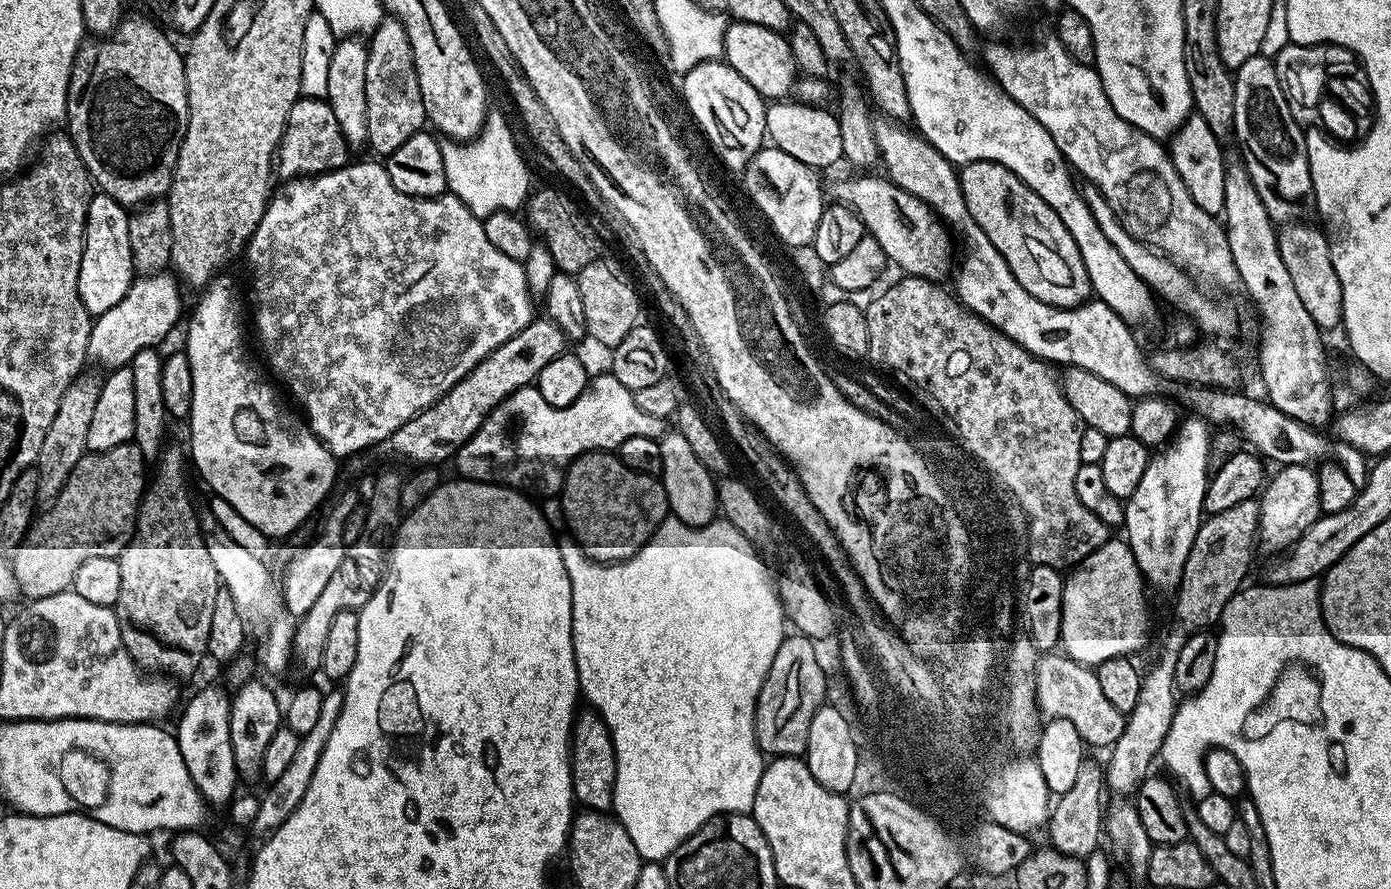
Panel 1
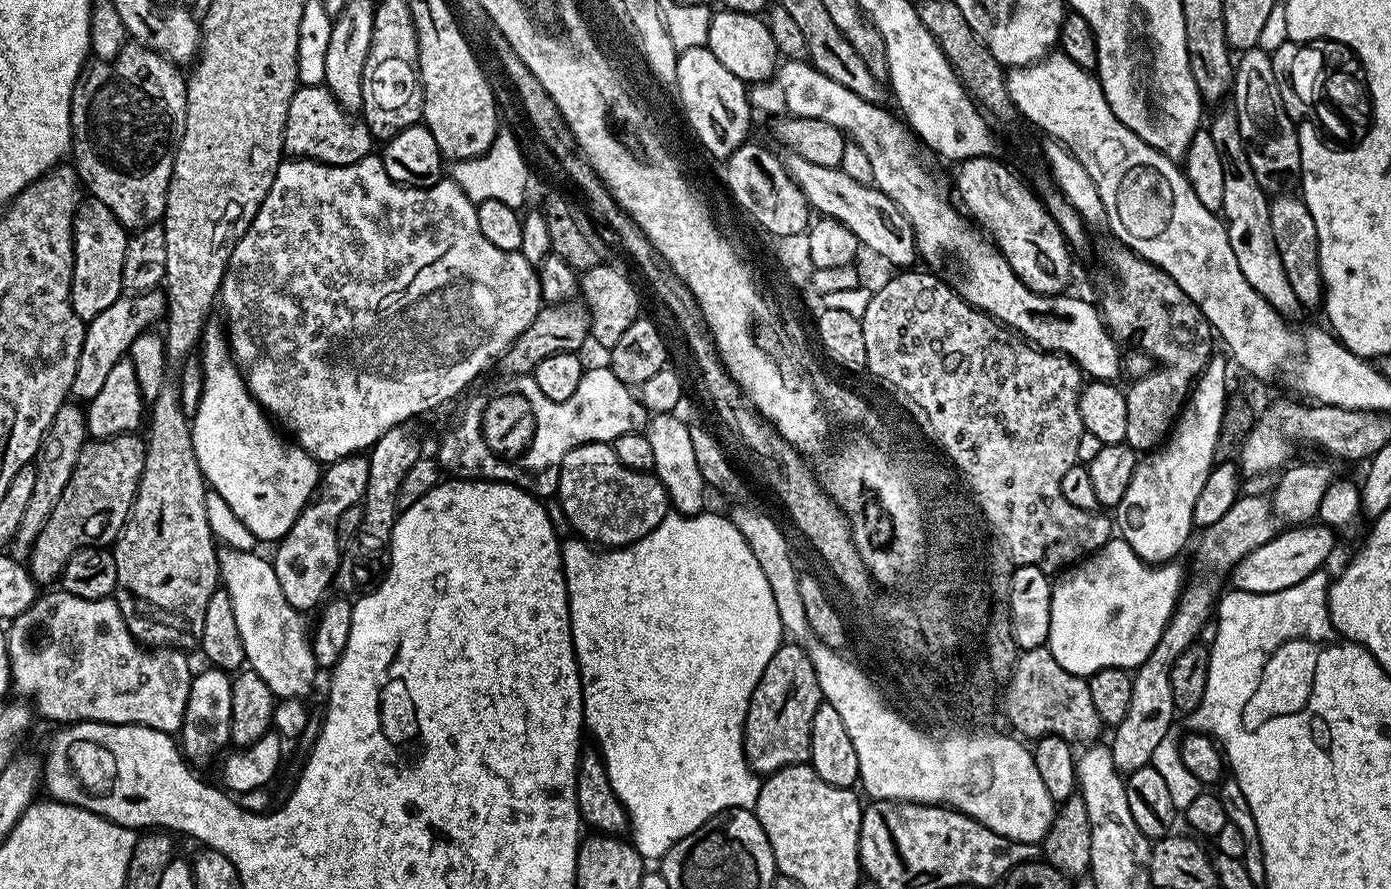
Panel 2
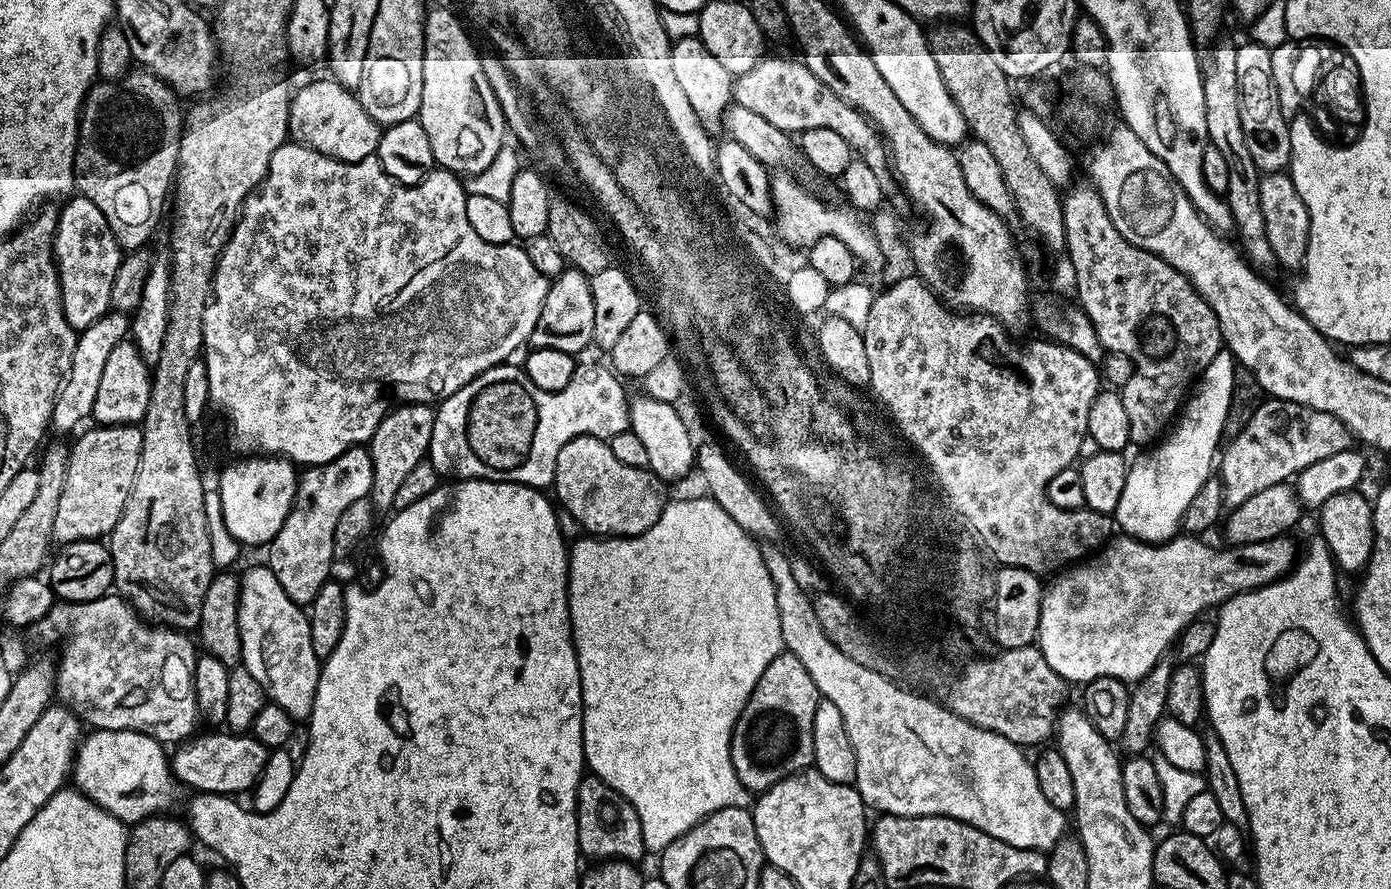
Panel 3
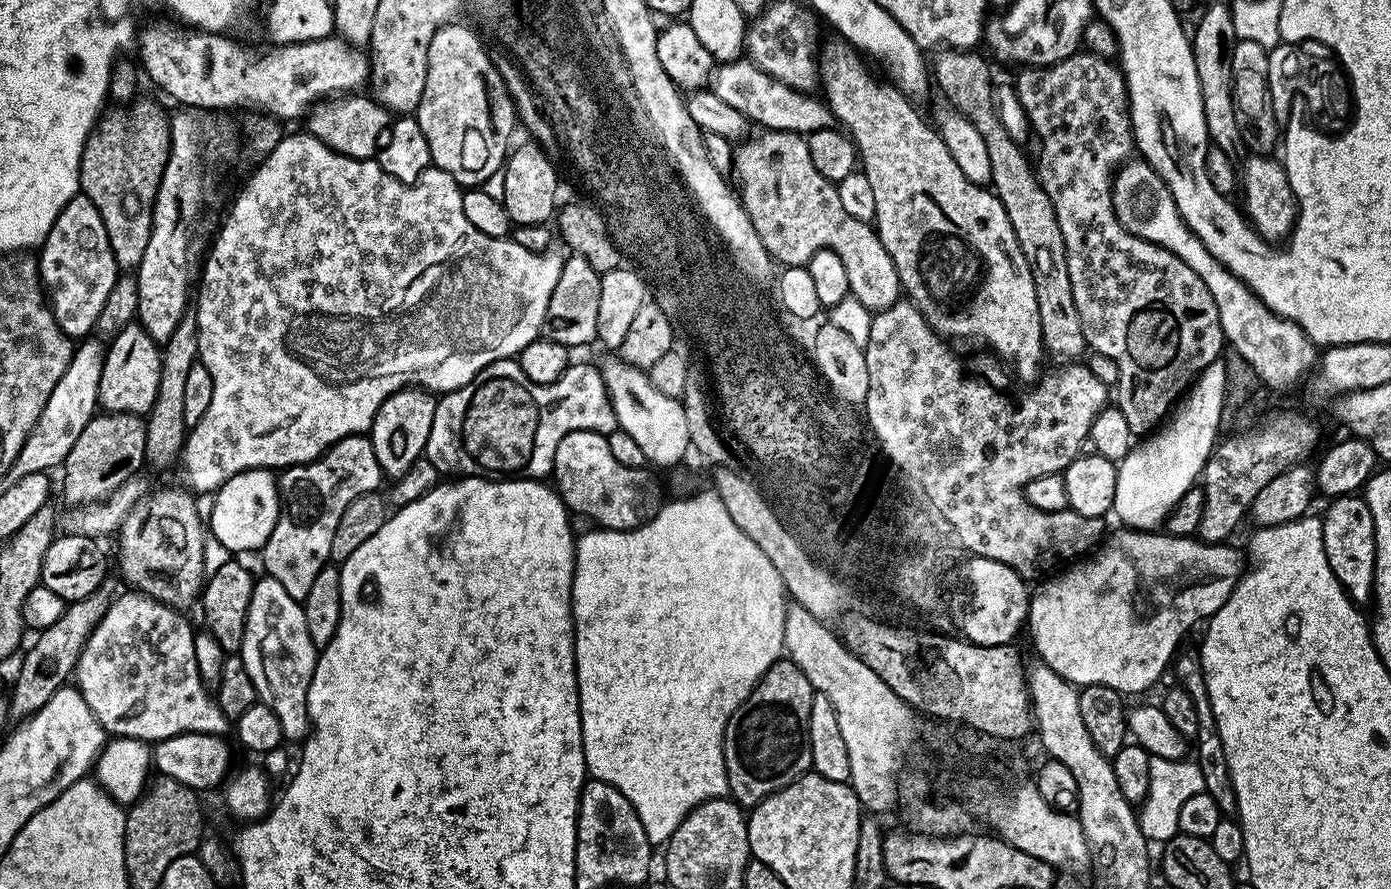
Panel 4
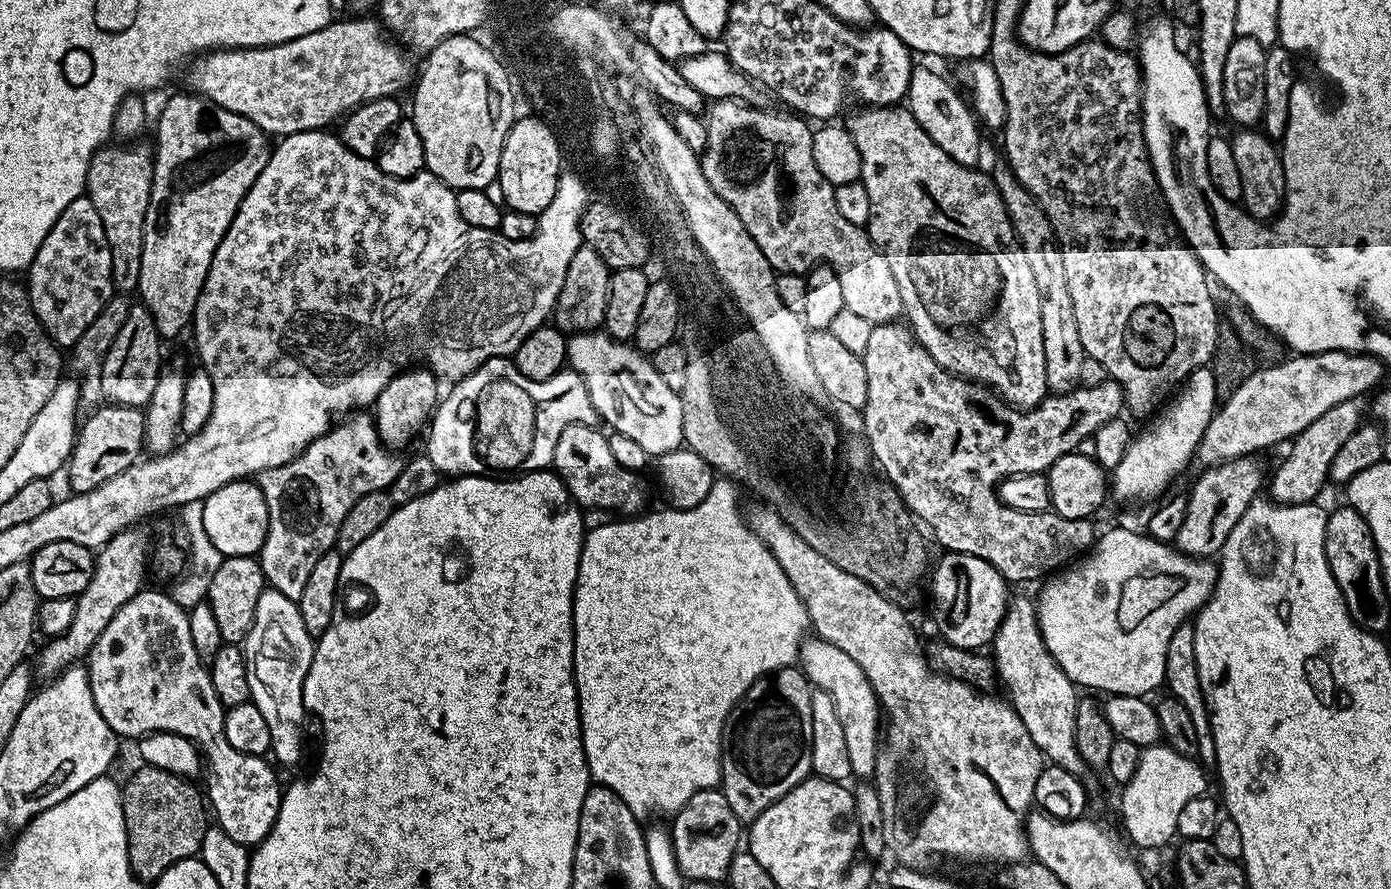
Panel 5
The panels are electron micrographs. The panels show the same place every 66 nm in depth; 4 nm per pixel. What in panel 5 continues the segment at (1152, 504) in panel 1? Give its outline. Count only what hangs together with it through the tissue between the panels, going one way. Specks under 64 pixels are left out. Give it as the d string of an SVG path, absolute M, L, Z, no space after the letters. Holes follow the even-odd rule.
M1211 367L1194 369L1184 381L1182 388L1185 392L1181 391L1151 421L1153 424L1141 436L1139 433L1133 439L1122 462L1118 462L1118 466L1111 473L1110 488L1115 495L1117 492L1124 500L1148 500L1151 496L1158 495L1175 478L1176 472L1182 471L1187 466L1188 460L1190 464L1195 457L1202 434L1210 422L1212 413L1218 407L1216 379Z

